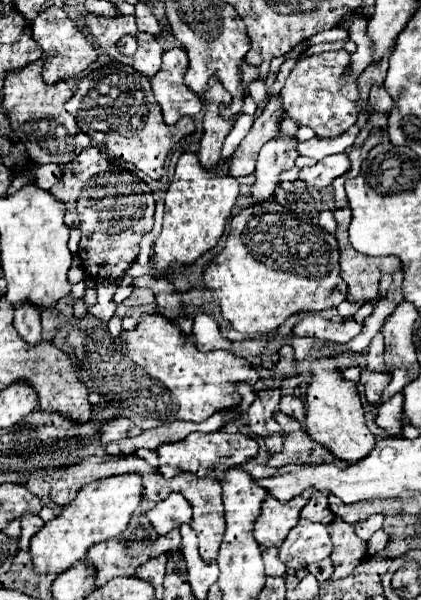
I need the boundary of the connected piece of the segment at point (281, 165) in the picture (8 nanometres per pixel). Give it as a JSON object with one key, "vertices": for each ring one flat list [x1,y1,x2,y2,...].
{"vertices":[[282,134,262,146,256,162,256,182,252,184,254,202,262,202,274,196,274,188,280,180,280,174,294,166,296,156,298,152,294,140]]}

